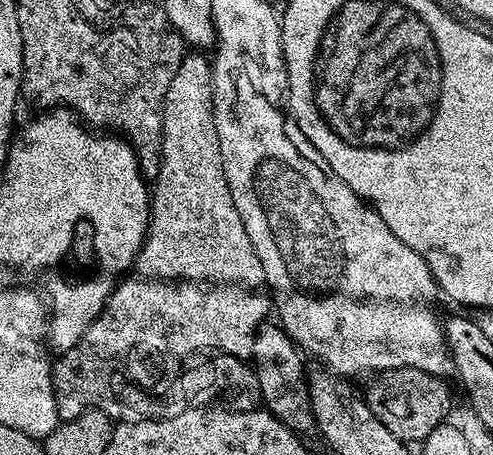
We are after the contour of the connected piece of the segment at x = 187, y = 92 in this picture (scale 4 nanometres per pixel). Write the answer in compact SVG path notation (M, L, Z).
M187 53L176 76L172 76L172 84L168 84L162 105L162 155L158 177L152 182L150 213L146 242L132 273L115 285L106 309L88 332L75 346L61 351L53 363L54 399L62 422L70 422L86 410L105 407L114 394L110 387L114 374L132 376L151 388L165 386L178 368L179 359L197 345L226 346L233 357L253 359L258 330L271 317L272 291L264 276L264 264L260 264L260 256L256 256L256 248L244 232L244 220L236 212L224 176L214 119L214 71L205 53Z

